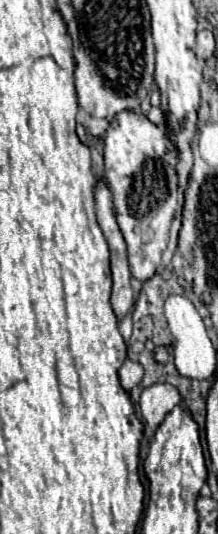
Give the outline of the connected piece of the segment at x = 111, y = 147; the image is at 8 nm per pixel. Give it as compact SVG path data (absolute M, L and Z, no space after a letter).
M120 112L104 136L104 180L112 190L118 226L128 244L130 272L140 282L156 274L178 208L178 154L166 140L166 126L154 126L140 112Z

